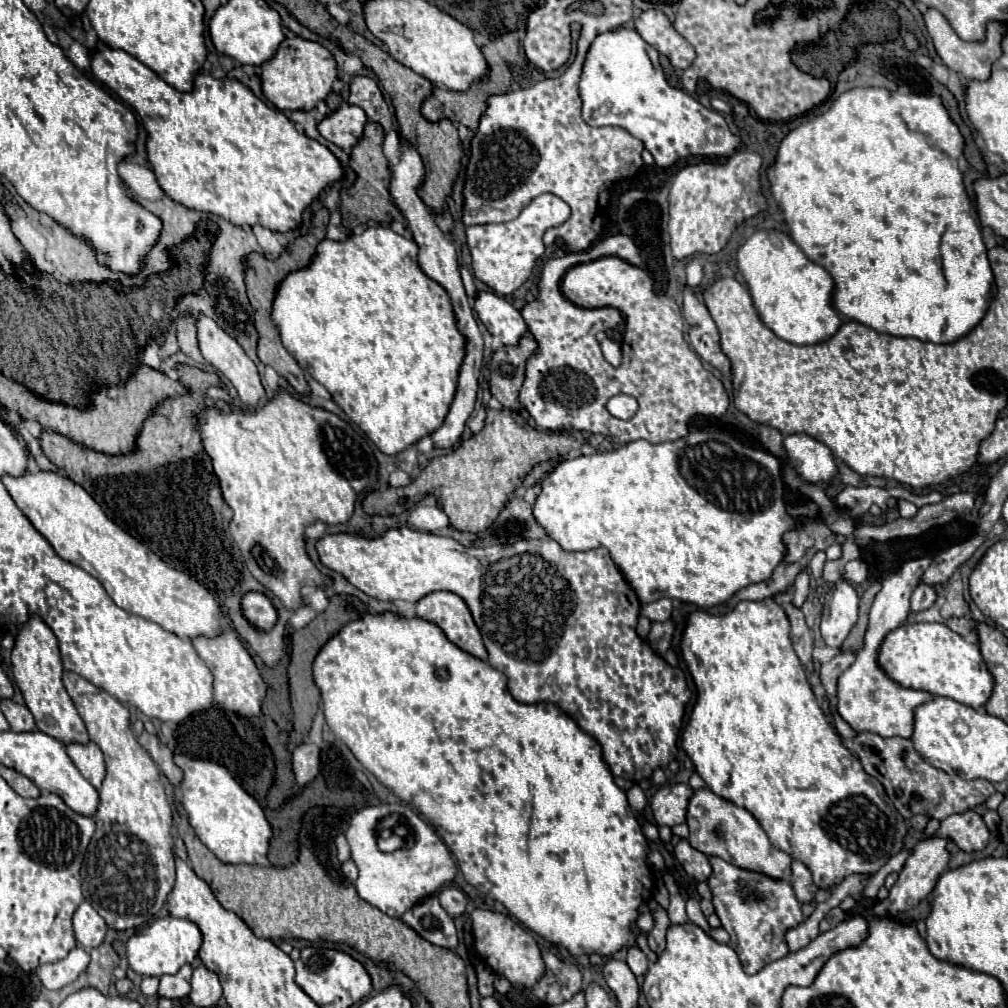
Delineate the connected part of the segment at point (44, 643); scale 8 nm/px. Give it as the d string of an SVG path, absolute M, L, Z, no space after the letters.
M32 616L30 622L16 632L16 646L12 650L14 682L20 688L24 702L32 712L36 720L36 728L40 732L60 740L62 744L88 744L90 738L86 726L62 684L62 674L64 668L62 668L62 658L54 632L38 616Z

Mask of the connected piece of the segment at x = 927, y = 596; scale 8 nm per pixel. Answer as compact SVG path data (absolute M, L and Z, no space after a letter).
M920 584L916 590L914 590L914 594L912 594L912 600L910 600L910 608L914 610L914 612L918 612L918 610L926 610L926 608L930 608L932 604L934 604L934 600L936 600L936 590L934 590L934 586L930 586L930 584Z

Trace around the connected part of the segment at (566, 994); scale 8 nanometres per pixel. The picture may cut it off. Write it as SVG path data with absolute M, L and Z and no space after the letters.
M542 952L542 958L546 964L546 972L534 986L524 990L546 1004L566 1002L582 990L582 972L574 962L564 962L552 952Z

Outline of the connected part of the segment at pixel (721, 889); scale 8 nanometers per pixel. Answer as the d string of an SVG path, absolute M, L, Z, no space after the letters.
M716 856L710 858L710 866L712 874L708 878L708 886L712 890L714 910L722 928L730 934L730 946L738 954L746 974L756 974L766 964L784 958L788 954L784 934L804 920L790 882L738 868Z

